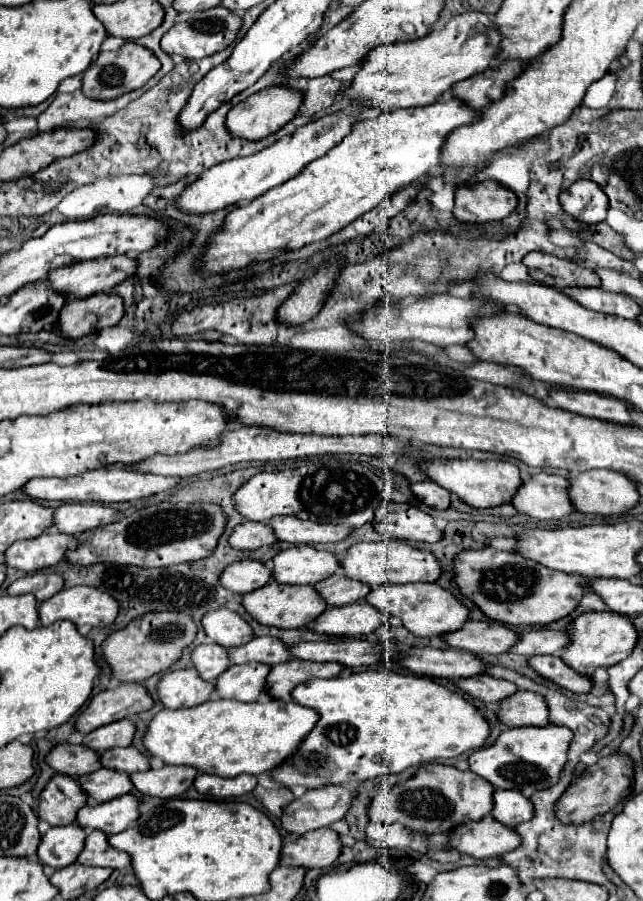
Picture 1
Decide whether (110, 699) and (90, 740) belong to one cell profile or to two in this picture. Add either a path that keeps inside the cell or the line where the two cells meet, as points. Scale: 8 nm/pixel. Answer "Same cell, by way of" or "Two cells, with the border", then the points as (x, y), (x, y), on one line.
Two cells, with the border (87, 733), (92, 732), (93, 730), (100, 728), (101, 726), (105, 726), (105, 724), (112, 724), (117, 720), (135, 718)

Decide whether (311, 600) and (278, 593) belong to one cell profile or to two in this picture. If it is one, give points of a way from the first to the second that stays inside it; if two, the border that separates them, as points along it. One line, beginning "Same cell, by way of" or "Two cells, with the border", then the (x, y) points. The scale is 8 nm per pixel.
Same cell, by way of (280, 600)

